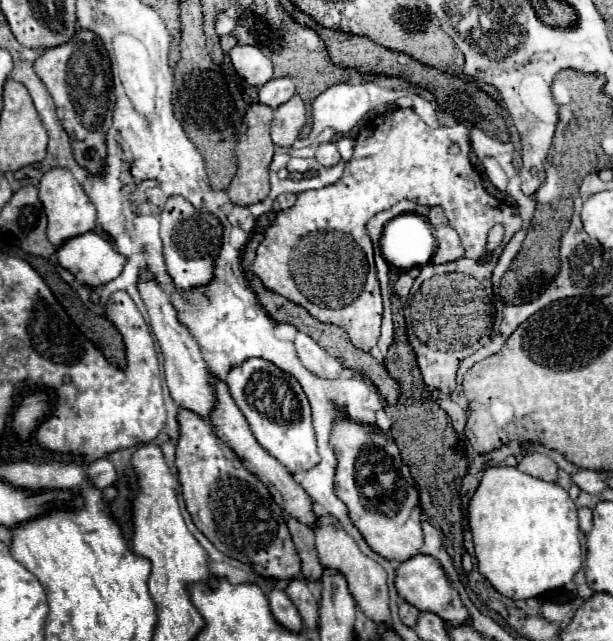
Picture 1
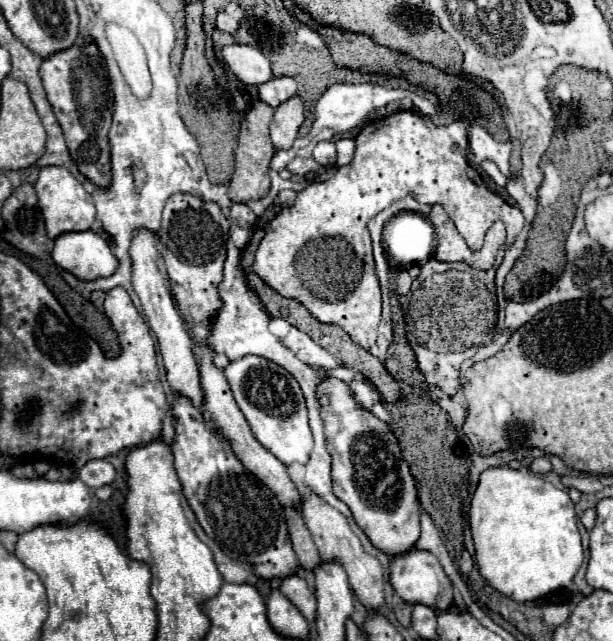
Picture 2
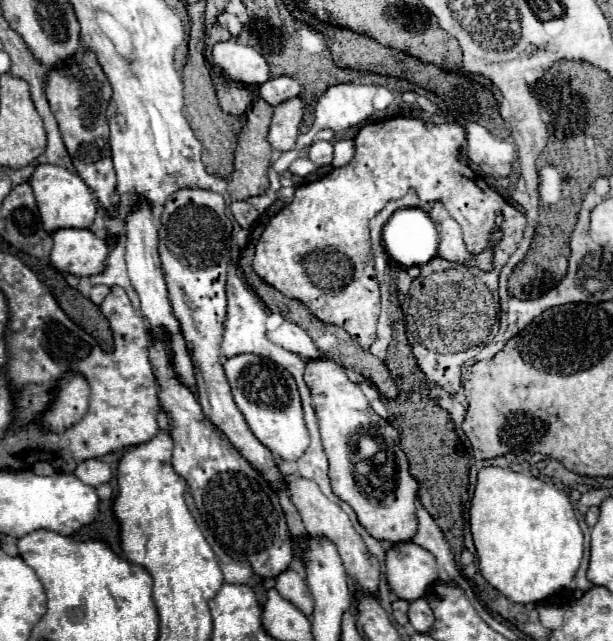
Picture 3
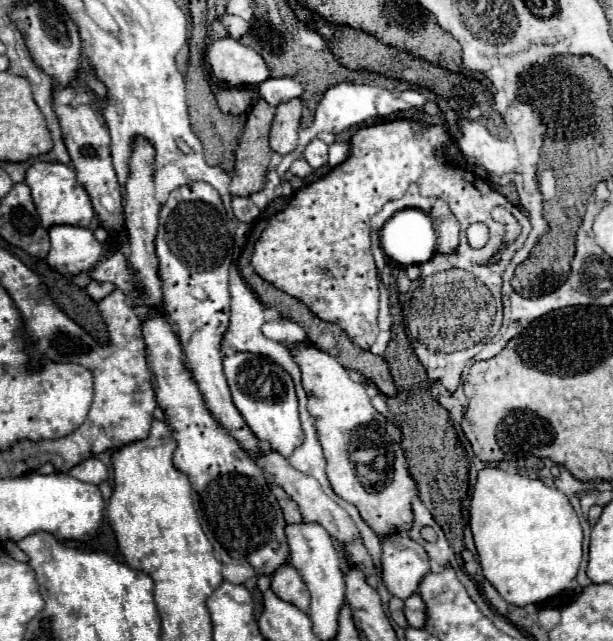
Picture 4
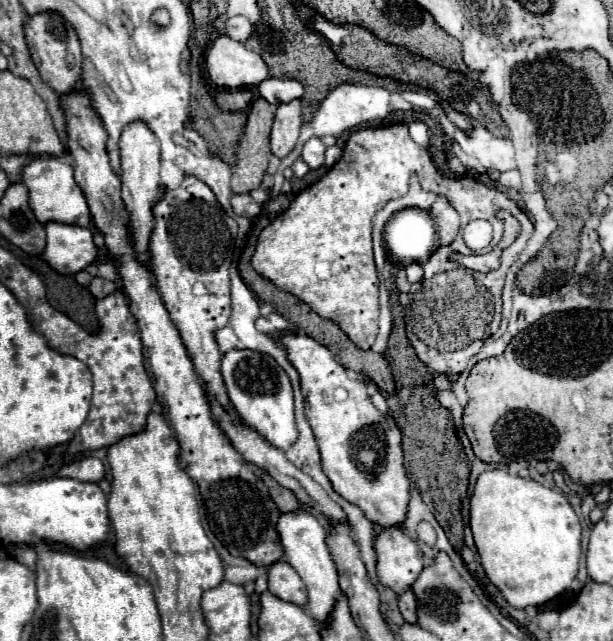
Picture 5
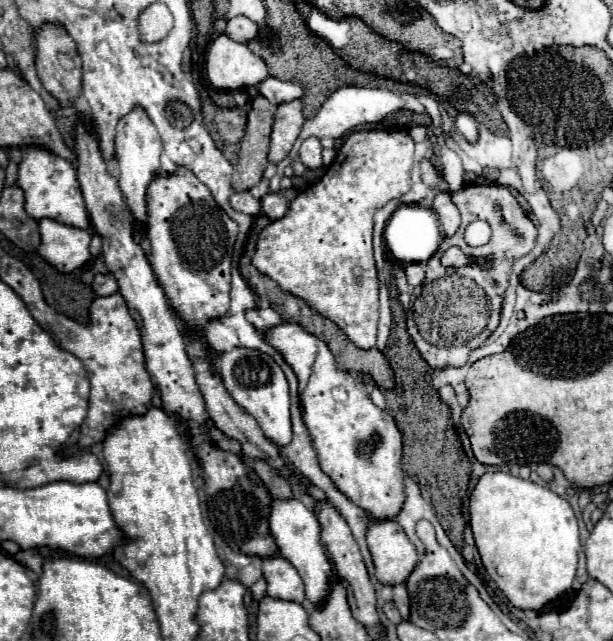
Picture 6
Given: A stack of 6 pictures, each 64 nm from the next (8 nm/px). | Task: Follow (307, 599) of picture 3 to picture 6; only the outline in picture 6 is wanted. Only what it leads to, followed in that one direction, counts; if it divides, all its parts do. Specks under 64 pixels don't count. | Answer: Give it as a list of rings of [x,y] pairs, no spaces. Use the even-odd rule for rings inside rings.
[[[282,556],[266,558],[262,560],[262,570],[268,582],[268,596],[280,600],[292,600],[298,604],[306,600],[304,582],[288,560],[284,560]]]

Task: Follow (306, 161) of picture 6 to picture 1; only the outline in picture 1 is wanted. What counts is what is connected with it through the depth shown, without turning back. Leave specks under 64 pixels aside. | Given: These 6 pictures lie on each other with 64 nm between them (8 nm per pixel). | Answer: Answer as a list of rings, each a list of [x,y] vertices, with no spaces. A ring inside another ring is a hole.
[[[326,142],[326,144],[320,144],[320,146],[318,146],[316,160],[318,160],[322,166],[330,168],[330,166],[336,166],[336,164],[338,164],[342,158],[340,158],[340,152],[338,152],[336,144]]]

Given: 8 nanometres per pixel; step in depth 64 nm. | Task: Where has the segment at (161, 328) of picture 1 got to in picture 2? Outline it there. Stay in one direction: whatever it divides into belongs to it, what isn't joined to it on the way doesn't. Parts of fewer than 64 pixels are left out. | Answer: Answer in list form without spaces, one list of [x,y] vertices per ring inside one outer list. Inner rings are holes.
[[[138,230],[136,238],[130,246],[130,256],[132,256],[132,286],[142,302],[142,310],[144,316],[148,320],[148,326],[152,328],[156,342],[158,342],[158,350],[162,354],[164,360],[164,368],[166,368],[166,378],[168,384],[172,388],[172,392],[176,396],[186,396],[188,400],[192,400],[192,404],[196,404],[196,408],[204,406],[204,392],[200,392],[200,364],[196,360],[194,354],[194,340],[192,340],[192,332],[188,332],[188,324],[184,322],[184,318],[180,316],[172,292],[170,292],[170,282],[168,276],[162,268],[160,262],[160,252],[156,248],[156,238],[154,234],[150,234],[148,230]]]

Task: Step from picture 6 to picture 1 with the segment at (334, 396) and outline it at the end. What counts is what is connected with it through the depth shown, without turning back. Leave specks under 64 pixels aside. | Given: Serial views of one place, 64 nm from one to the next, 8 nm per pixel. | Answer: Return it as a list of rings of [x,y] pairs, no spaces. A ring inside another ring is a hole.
[[[342,418],[332,430],[330,444],[338,458],[334,478],[336,496],[348,506],[348,516],[368,546],[376,554],[394,562],[404,562],[416,556],[420,544],[424,544],[418,492],[408,466],[400,458],[396,442],[378,428]]]

